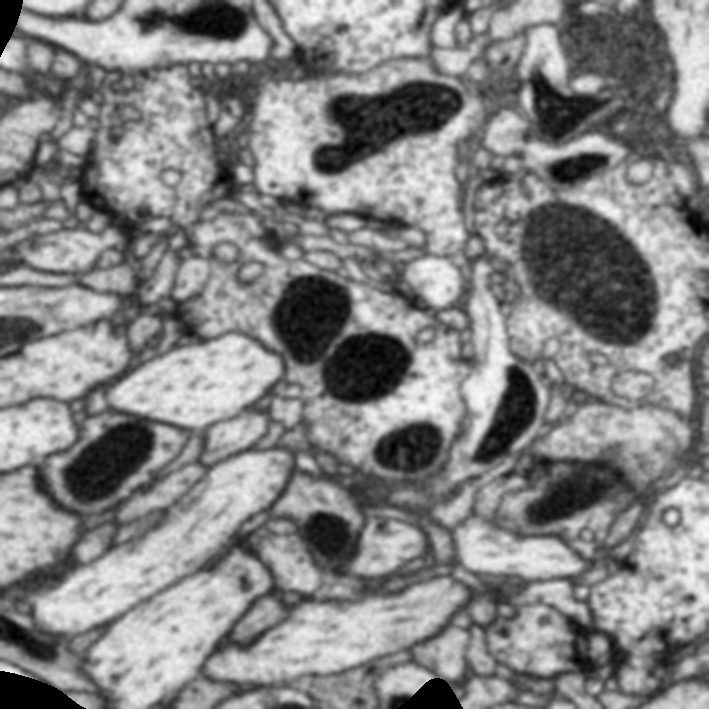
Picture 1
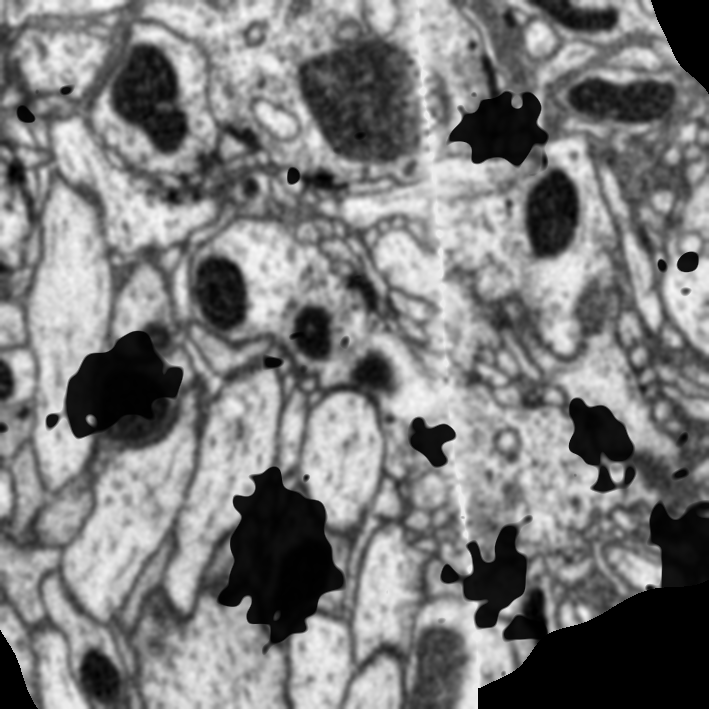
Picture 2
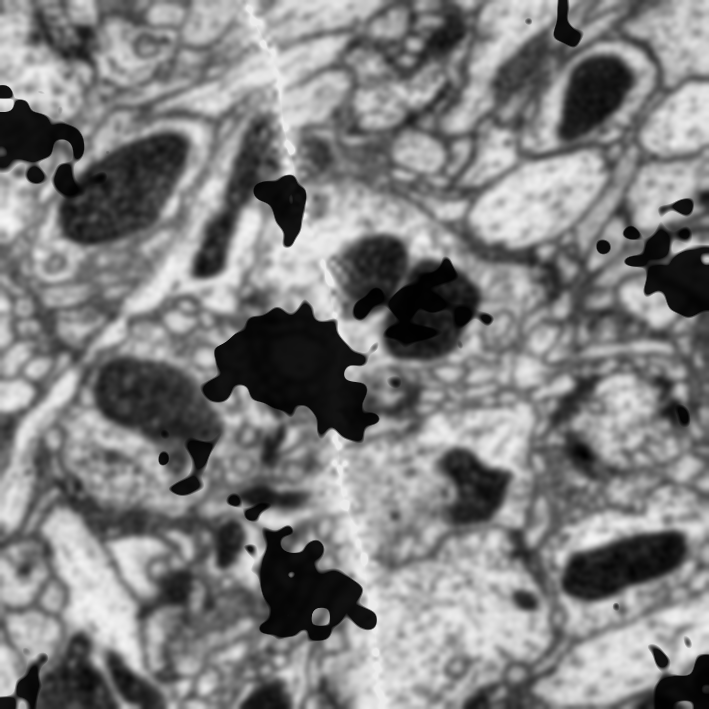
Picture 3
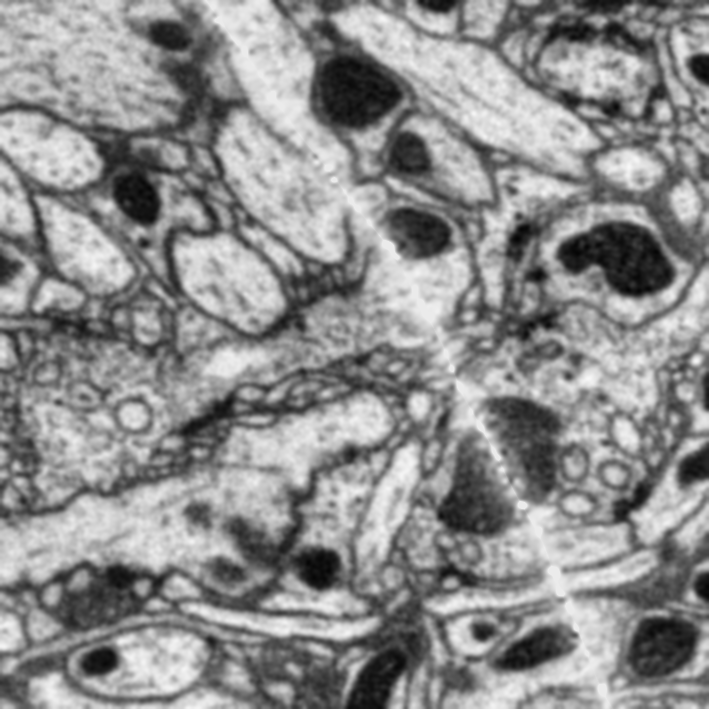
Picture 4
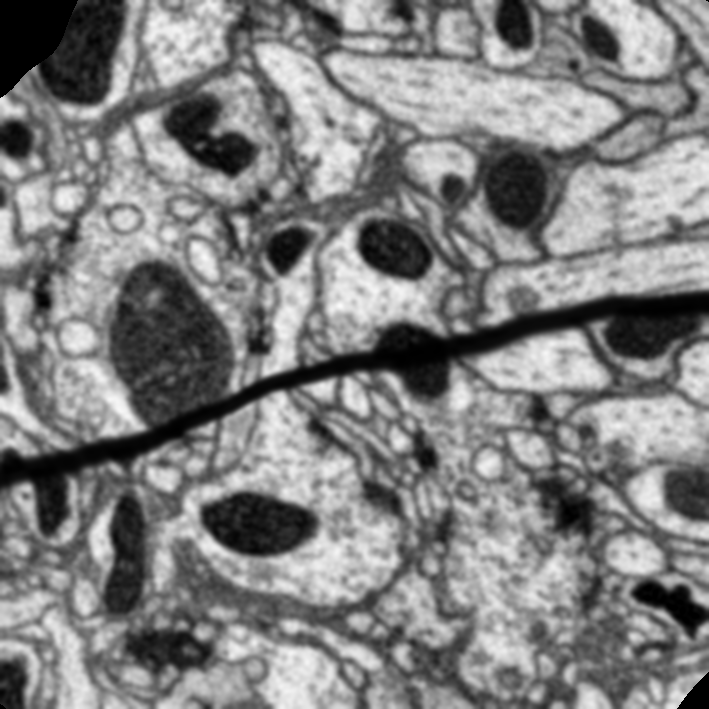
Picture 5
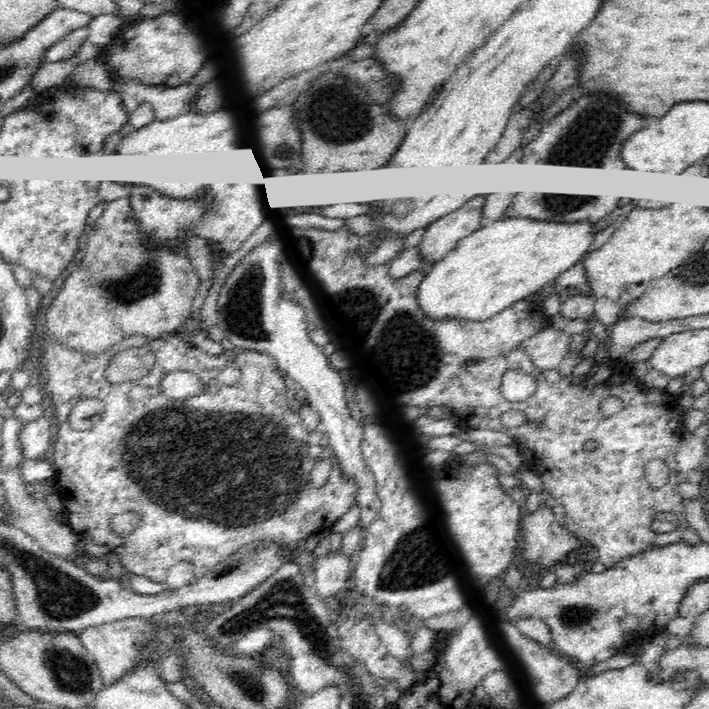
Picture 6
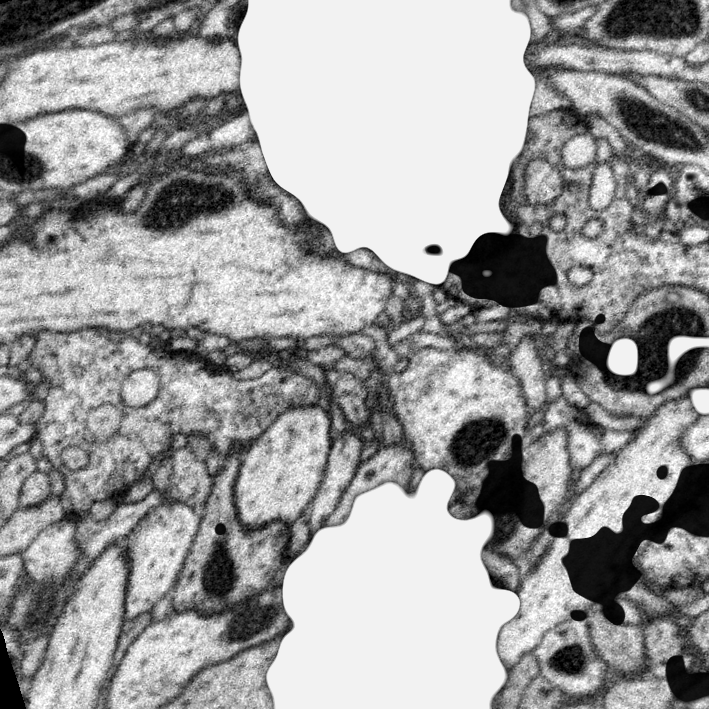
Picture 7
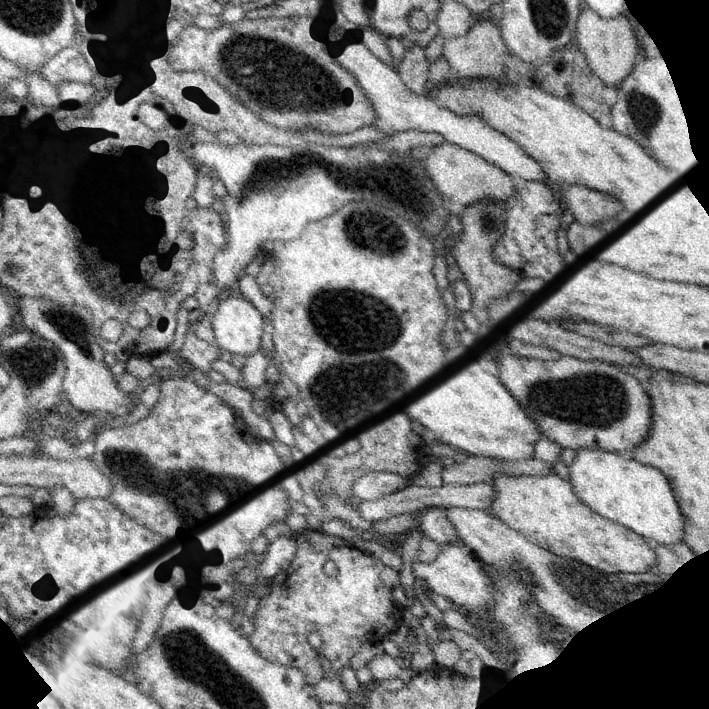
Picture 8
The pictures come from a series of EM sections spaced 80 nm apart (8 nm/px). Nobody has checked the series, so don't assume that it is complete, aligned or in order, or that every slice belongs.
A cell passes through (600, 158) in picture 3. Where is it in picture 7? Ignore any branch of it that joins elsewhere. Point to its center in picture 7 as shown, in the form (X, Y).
(281, 471)

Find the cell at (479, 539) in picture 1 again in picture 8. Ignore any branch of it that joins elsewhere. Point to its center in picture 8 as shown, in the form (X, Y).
(396, 107)

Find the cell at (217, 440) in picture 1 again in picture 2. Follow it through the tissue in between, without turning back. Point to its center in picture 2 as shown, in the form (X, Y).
(294, 412)

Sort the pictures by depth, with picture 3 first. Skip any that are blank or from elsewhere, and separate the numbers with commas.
3, 8, 1, 6, 5, 2, 4, 7

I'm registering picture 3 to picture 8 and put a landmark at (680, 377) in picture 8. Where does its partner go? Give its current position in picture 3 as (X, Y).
(619, 10)

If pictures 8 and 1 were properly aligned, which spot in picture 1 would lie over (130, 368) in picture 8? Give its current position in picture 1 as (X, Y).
(490, 179)

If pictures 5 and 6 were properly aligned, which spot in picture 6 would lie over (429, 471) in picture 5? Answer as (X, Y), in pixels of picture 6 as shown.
(474, 428)

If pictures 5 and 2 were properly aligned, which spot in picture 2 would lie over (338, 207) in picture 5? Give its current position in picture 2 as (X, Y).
(198, 238)

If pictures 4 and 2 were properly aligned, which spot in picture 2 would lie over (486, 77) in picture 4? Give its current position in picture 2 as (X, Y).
(50, 297)

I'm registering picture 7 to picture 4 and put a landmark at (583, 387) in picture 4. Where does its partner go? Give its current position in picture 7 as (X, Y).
(578, 244)

